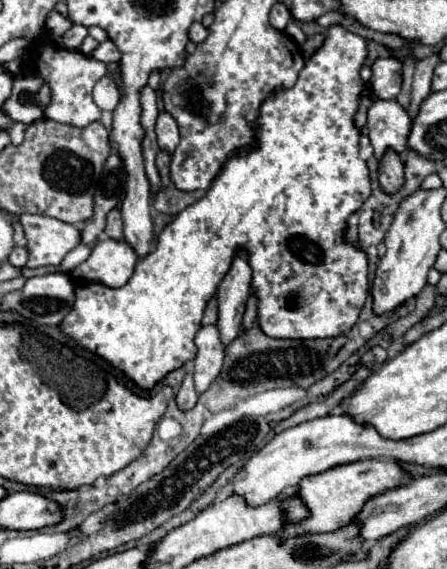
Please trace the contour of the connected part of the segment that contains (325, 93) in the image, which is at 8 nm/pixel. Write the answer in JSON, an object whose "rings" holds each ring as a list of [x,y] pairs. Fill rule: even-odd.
{"rings":[[[331,26],[329,32],[325,34],[325,42],[323,46],[307,60],[305,68],[299,72],[299,78],[295,82],[293,88],[289,90],[281,90],[277,94],[273,94],[271,98],[267,98],[261,106],[261,114],[259,114],[259,148],[253,152],[247,150],[239,150],[235,152],[235,156],[231,160],[225,162],[221,174],[215,178],[215,182],[211,184],[211,188],[207,190],[207,194],[197,200],[195,204],[187,206],[183,212],[179,212],[173,222],[169,222],[163,232],[157,238],[157,248],[155,252],[139,258],[139,262],[135,264],[135,272],[129,278],[129,282],[121,288],[109,288],[103,286],[99,282],[89,282],[89,280],[75,280],[75,306],[69,310],[69,314],[61,320],[61,324],[57,326],[65,336],[69,336],[71,340],[75,340],[81,348],[101,356],[105,362],[109,362],[113,368],[125,370],[125,376],[139,386],[141,390],[151,390],[157,382],[161,382],[169,372],[181,368],[187,360],[195,360],[197,348],[193,344],[193,338],[201,326],[201,318],[203,318],[203,310],[209,302],[209,298],[215,294],[217,284],[221,282],[221,278],[225,276],[225,272],[231,266],[231,258],[235,254],[235,248],[247,248],[249,252],[249,264],[253,268],[253,280],[251,280],[251,288],[255,292],[255,296],[259,298],[259,324],[261,330],[271,336],[271,338],[291,338],[291,340],[313,340],[313,338],[335,338],[339,334],[349,332],[361,314],[361,308],[365,304],[367,298],[367,258],[365,252],[361,252],[359,248],[351,246],[345,242],[343,232],[345,232],[345,220],[347,216],[351,216],[353,212],[357,212],[363,202],[369,198],[371,194],[371,182],[369,182],[369,170],[367,164],[359,158],[359,130],[353,126],[353,114],[359,106],[361,100],[361,90],[363,90],[363,80],[359,78],[359,70],[365,62],[367,56],[367,46],[365,46],[365,38],[341,28],[341,26]]]}

